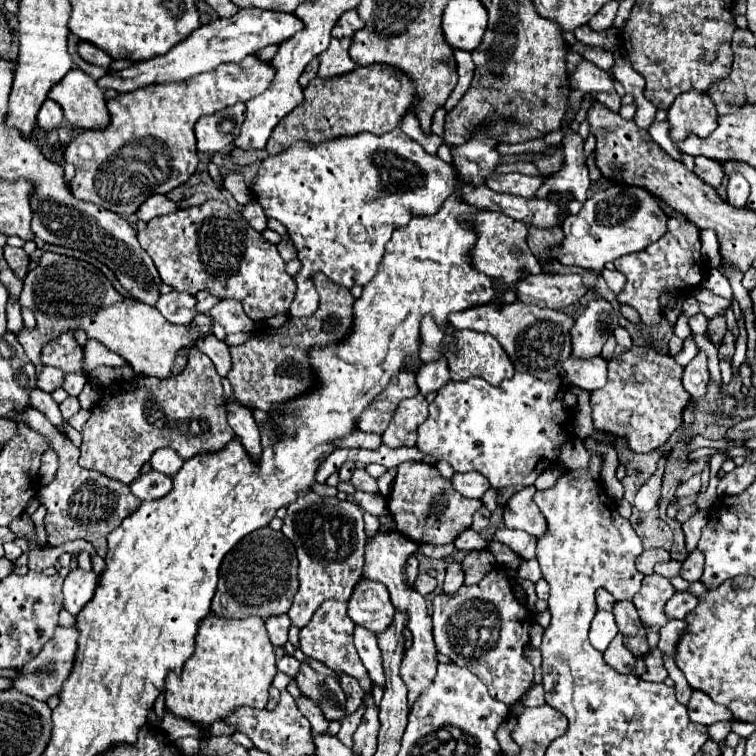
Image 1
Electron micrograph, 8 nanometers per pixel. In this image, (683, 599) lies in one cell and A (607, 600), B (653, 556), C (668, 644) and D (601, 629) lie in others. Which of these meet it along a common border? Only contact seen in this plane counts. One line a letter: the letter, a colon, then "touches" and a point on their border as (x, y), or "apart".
A: apart
B: apart
C: touches (675, 619)
D: apart

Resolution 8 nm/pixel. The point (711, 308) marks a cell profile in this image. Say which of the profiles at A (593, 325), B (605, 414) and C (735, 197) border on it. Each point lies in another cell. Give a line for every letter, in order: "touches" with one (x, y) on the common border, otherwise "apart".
A: apart
B: apart
C: apart

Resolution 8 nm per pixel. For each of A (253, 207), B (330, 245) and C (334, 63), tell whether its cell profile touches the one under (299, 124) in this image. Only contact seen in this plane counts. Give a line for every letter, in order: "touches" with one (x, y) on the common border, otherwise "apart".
A: apart
B: touches (329, 140)
C: touches (337, 75)

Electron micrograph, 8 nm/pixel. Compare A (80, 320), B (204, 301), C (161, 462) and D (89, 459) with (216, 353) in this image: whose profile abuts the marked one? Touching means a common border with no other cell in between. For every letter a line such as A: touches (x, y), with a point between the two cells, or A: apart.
A: touches (203, 340)
B: apart
C: apart
D: touches (210, 359)

